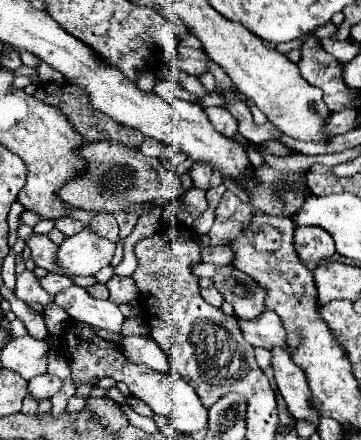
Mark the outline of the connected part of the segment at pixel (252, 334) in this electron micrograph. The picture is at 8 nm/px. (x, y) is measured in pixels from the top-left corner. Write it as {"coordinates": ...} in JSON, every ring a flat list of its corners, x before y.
{"coordinates":[[264,310,260,316,256,316,256,320,236,320,244,340,248,340,252,346,262,346,268,350,274,346,284,346,290,352,280,318,272,310]]}

